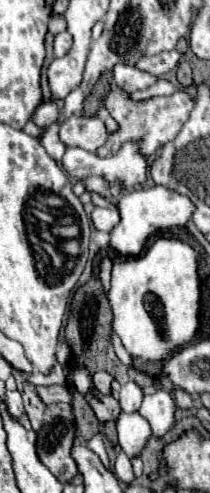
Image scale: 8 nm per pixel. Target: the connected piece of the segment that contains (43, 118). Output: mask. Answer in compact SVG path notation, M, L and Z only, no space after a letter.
M41 103L33 115L35 115L33 121L35 121L37 127L41 127L41 129L47 129L49 125L61 121L61 111L59 111L57 107L55 107L55 109L49 109L47 103Z

